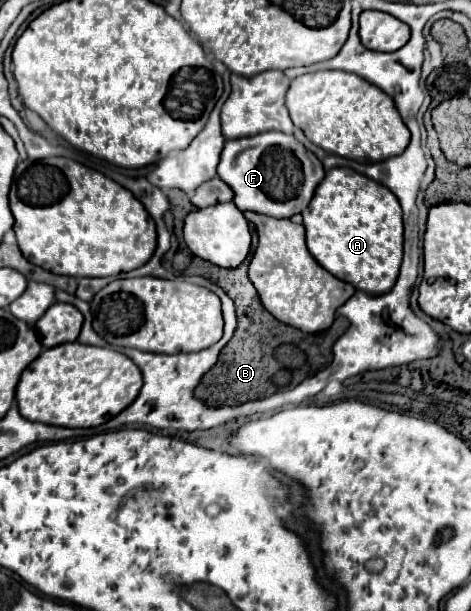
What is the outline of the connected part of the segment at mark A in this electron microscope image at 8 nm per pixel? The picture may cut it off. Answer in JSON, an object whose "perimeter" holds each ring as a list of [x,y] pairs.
{"perimeter":[[[331,168],[327,170],[321,186],[315,190],[311,204],[303,212],[303,226],[307,230],[309,252],[327,272],[345,282],[351,282],[357,290],[363,290],[367,294],[389,292],[397,280],[403,258],[403,222],[401,206],[387,186],[381,186],[349,168]]]}

